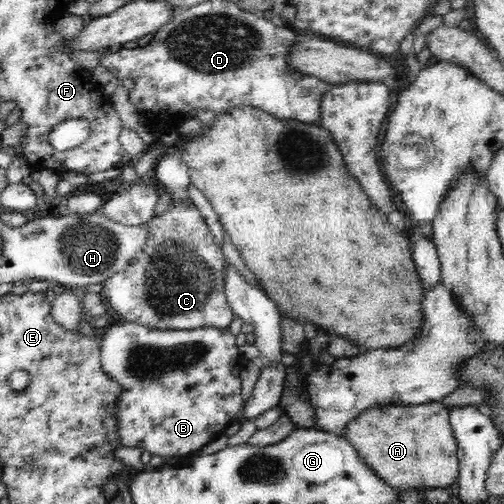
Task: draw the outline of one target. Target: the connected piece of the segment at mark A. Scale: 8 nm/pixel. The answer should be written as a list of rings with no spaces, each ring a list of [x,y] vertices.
[[[442,401],[414,406],[370,407],[348,425],[344,439],[354,446],[364,464],[392,488],[424,491],[428,488],[455,488],[460,471],[458,442],[449,421],[449,410]]]

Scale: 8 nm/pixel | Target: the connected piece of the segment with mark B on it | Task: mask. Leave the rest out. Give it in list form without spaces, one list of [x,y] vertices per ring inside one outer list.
[[[125,321],[109,326],[102,336],[101,364],[105,374],[122,387],[116,414],[122,446],[142,448],[152,455],[170,459],[191,456],[223,436],[235,422],[234,416],[243,403],[240,395],[242,380],[237,371],[240,356],[236,336],[229,328],[162,331]]]

